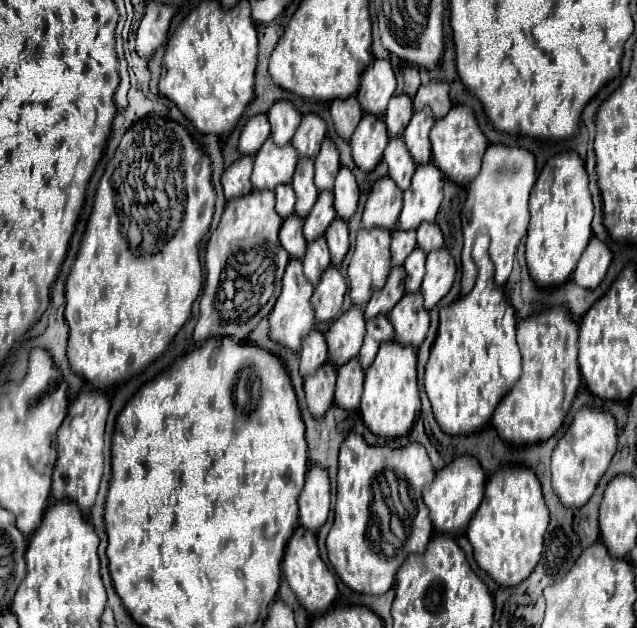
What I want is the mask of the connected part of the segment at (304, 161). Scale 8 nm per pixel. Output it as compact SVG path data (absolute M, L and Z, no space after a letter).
M299 158L291 186L293 186L295 194L297 194L295 212L301 218L305 218L309 214L309 208L313 208L313 204L315 204L315 200L319 196L319 190L317 190L315 182L313 182L313 160L311 158Z

